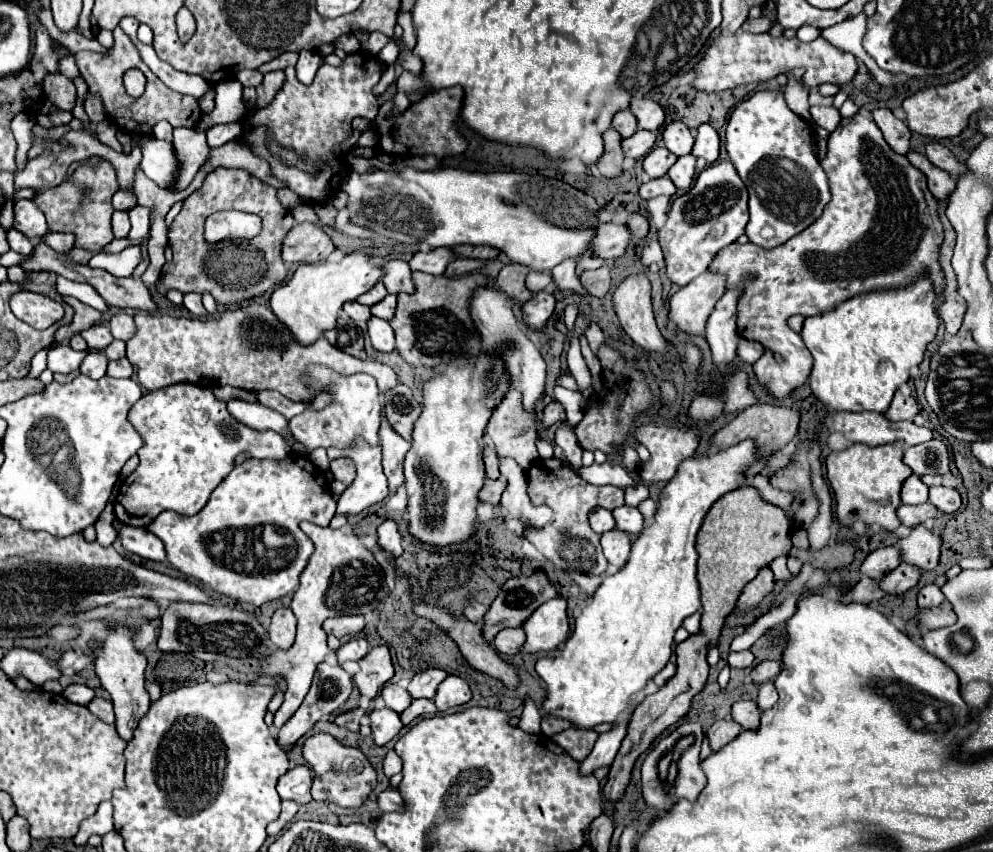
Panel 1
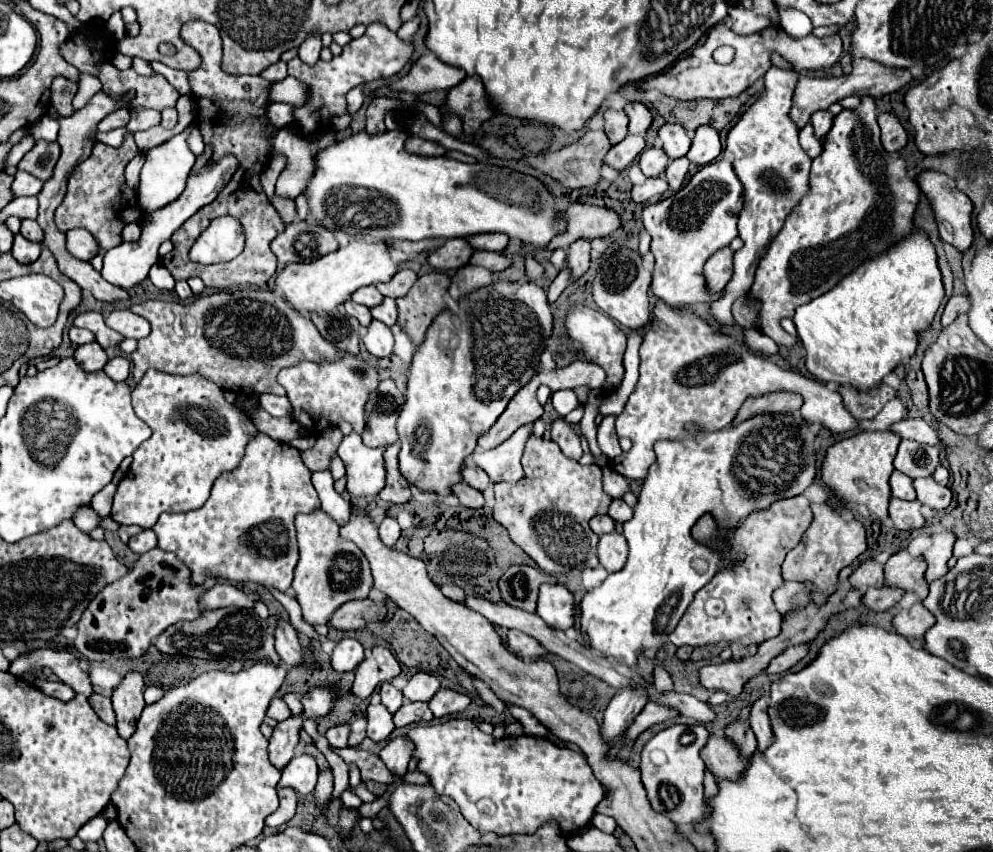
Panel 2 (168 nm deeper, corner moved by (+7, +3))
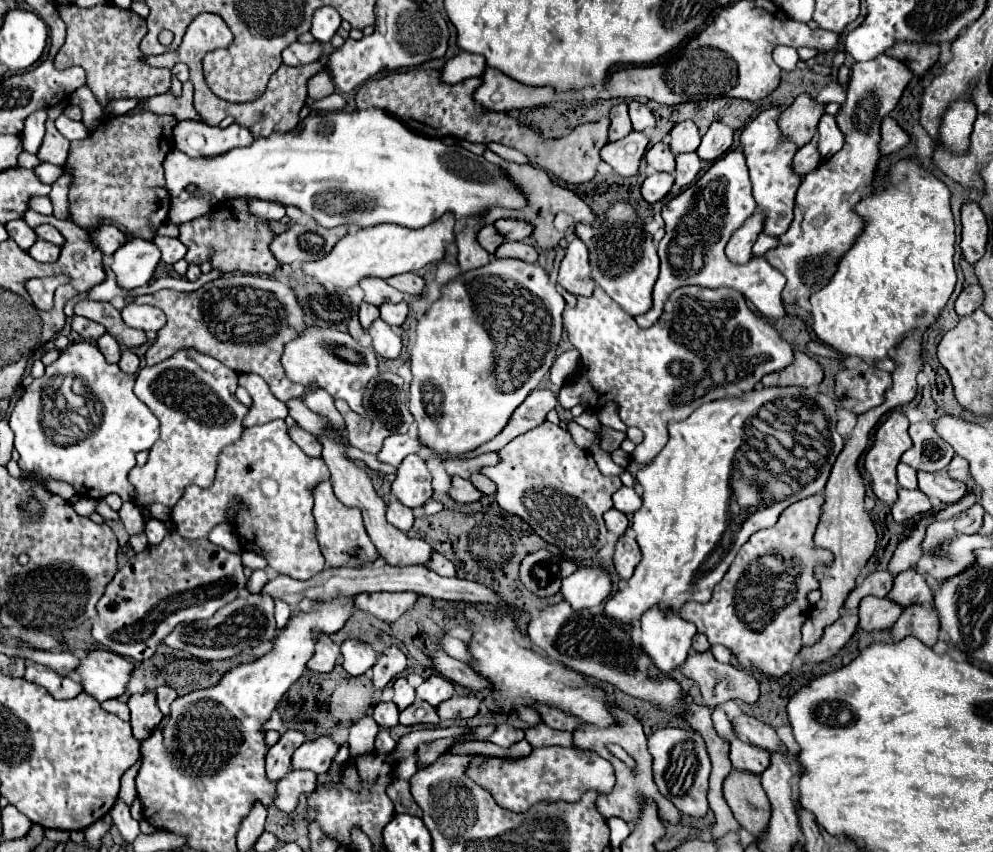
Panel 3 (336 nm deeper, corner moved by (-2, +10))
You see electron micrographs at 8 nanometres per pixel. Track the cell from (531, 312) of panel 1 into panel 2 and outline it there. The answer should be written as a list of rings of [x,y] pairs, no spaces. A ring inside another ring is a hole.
[[[492,281],[488,287],[480,287],[472,293],[468,293],[466,297],[462,297],[458,301],[458,313],[452,313],[450,309],[444,309],[436,321],[430,325],[428,333],[426,333],[426,339],[422,345],[416,347],[414,351],[414,359],[412,359],[412,365],[410,365],[410,373],[408,373],[408,391],[406,391],[406,403],[402,405],[402,411],[400,411],[400,417],[396,421],[396,429],[398,429],[398,435],[400,435],[400,441],[402,441],[402,449],[400,449],[400,471],[402,475],[412,483],[416,485],[418,489],[424,489],[424,491],[434,491],[434,493],[440,493],[440,495],[450,495],[450,487],[454,483],[460,481],[460,469],[464,465],[464,459],[474,451],[476,447],[476,441],[480,435],[484,435],[494,423],[496,419],[504,413],[508,401],[534,377],[536,373],[536,365],[540,365],[540,355],[542,351],[546,349],[546,341],[550,339],[552,335],[552,311],[550,311],[550,303],[546,299],[546,291],[542,287],[538,287],[536,283],[528,281],[528,283],[512,283],[512,281]],[[438,327],[448,327],[456,339],[440,339],[438,337]]]

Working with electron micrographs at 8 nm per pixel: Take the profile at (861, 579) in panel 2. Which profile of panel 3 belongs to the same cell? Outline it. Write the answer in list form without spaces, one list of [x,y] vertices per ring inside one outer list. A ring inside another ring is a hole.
[[[877,570],[873,574],[869,574],[845,600],[845,608],[849,610],[855,610],[861,602],[863,596],[887,596],[889,590],[891,590],[891,584],[893,584],[893,574],[889,570]]]

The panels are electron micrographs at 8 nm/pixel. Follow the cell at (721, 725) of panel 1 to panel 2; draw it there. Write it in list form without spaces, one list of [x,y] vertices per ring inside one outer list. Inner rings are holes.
[[[710,737],[708,745],[702,749],[702,759],[706,761],[708,771],[712,771],[712,775],[716,777],[716,783],[724,781],[724,777],[736,781],[736,777],[740,777],[746,765],[738,749],[726,737]]]

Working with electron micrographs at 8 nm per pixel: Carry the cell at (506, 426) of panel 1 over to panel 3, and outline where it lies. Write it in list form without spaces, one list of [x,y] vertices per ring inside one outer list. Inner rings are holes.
[[[535,388],[529,398],[525,398],[525,402],[513,412],[513,416],[509,418],[507,426],[487,444],[479,446],[473,454],[481,454],[481,452],[499,452],[507,442],[511,442],[515,436],[539,426],[547,412],[553,410],[557,406],[557,394],[551,390],[541,390]]]

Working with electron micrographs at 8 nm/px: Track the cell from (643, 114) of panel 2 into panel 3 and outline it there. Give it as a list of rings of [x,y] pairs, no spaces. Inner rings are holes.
[[[633,100],[629,104],[629,116],[631,116],[631,122],[633,122],[633,130],[645,132],[645,130],[655,128],[655,122],[657,122],[655,120],[655,114],[643,102]]]

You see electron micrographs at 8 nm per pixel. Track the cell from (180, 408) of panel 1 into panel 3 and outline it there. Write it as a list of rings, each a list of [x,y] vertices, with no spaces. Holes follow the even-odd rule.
[[[195,350],[177,352],[157,366],[139,370],[135,394],[161,422],[161,436],[151,446],[147,464],[129,472],[129,482],[137,492],[133,502],[143,516],[155,502],[169,508],[175,506],[187,486],[213,486],[221,450],[241,440],[245,430],[243,418],[249,408],[235,398],[235,390],[237,374],[215,358],[197,354]]]

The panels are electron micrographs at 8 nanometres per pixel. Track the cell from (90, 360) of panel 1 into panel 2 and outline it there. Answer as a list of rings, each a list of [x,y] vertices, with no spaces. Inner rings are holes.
[[[96,341],[78,347],[74,359],[76,359],[86,371],[100,371],[100,369],[104,369],[104,365],[108,363],[106,351],[104,351]]]

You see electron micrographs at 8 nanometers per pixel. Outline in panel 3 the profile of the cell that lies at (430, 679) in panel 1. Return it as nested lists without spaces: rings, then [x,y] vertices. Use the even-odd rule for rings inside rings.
[[[429,676],[419,688],[417,688],[417,698],[425,700],[433,706],[441,704],[445,698],[451,698],[455,694],[453,682],[445,680],[443,676]]]

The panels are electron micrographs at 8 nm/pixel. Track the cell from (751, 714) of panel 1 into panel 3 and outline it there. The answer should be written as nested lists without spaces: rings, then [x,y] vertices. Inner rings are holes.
[[[739,738],[731,740],[729,758],[731,758],[733,768],[749,770],[755,774],[761,774],[765,770],[765,766],[769,766],[769,750],[749,744],[749,742],[743,742]]]

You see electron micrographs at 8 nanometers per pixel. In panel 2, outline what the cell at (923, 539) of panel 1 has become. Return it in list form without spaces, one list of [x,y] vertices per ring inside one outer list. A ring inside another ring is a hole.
[[[898,551],[884,565],[884,579],[888,587],[902,589],[904,593],[916,593],[920,601],[928,595],[928,583],[924,581],[926,561],[912,557],[908,551]]]

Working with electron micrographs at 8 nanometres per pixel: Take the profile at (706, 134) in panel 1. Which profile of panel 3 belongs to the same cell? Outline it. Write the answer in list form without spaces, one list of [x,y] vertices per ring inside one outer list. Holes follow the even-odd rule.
[[[713,122],[707,130],[707,134],[701,140],[701,146],[697,148],[697,154],[701,160],[717,160],[721,158],[733,144],[733,130],[721,122]]]

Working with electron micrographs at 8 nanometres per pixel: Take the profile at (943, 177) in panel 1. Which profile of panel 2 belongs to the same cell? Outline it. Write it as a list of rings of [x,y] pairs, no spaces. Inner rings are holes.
[[[924,171],[924,173],[918,177],[918,183],[920,183],[920,189],[922,189],[922,191],[928,195],[928,199],[932,201],[940,237],[942,237],[946,243],[950,243],[952,247],[956,247],[960,253],[966,253],[966,251],[970,249],[970,245],[972,245],[972,239],[974,239],[974,231],[972,231],[972,209],[974,209],[974,205],[972,205],[972,201],[968,199],[968,195],[956,189],[954,179],[942,175],[942,173],[936,173],[936,171]]]

